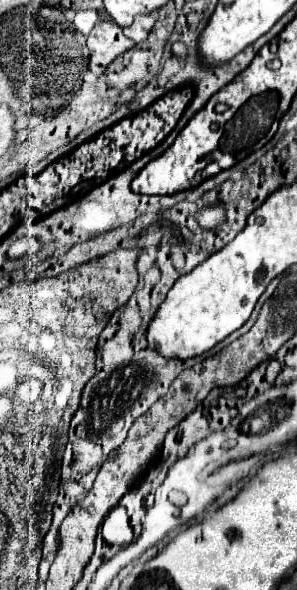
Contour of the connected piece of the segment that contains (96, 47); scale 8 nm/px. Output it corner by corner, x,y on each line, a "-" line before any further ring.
98,22
88,34
90,50
90,72
100,76
106,66
116,60
122,52
130,50
134,42
122,34
122,28
114,22

